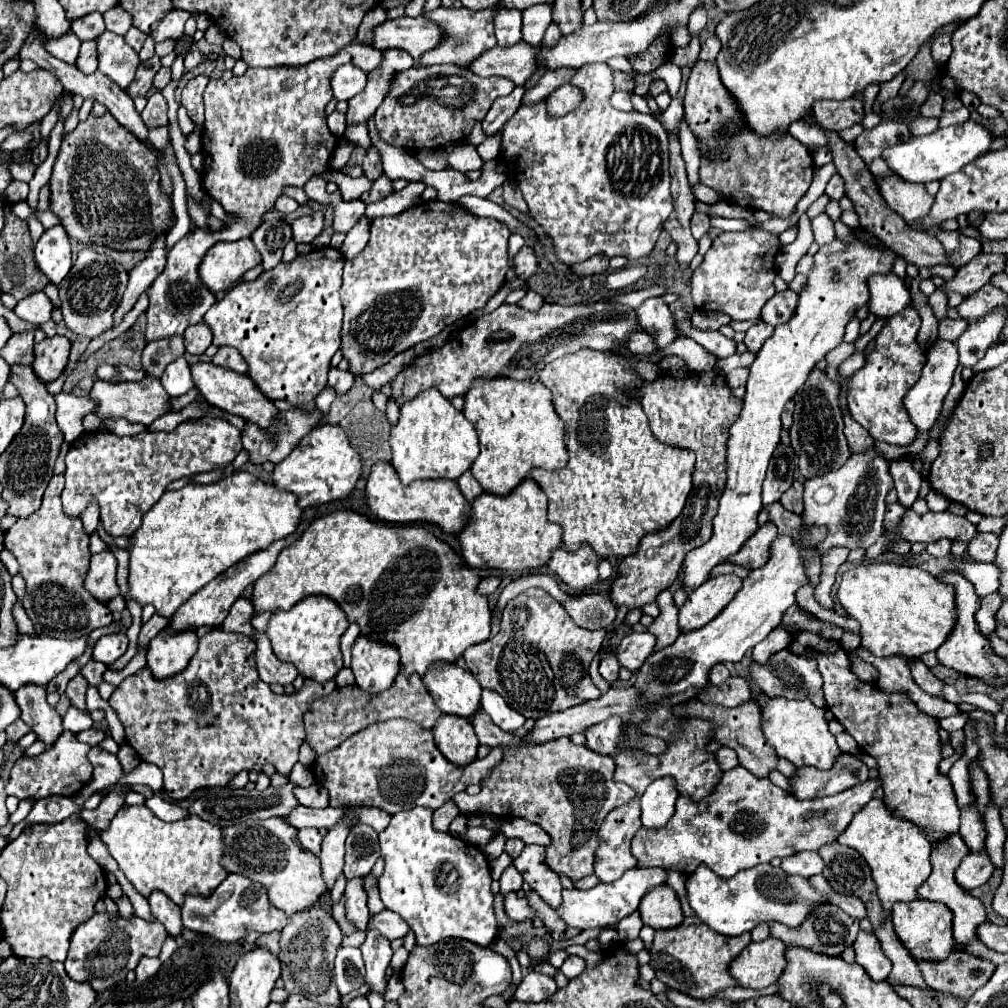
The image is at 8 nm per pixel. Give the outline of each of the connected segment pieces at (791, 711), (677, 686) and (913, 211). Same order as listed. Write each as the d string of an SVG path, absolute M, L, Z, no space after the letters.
M765 694L757 696L757 702L763 708L765 724L763 734L767 742L777 750L779 758L789 760L791 764L799 766L815 766L821 770L833 768L837 756L841 754L835 736L827 728L825 710L813 706L809 700L785 700L785 698L769 698Z
M805 526L805 538L801 540L801 546L797 546L789 536L777 536L771 548L769 562L763 568L753 570L743 580L743 588L737 592L733 602L703 628L683 632L675 640L675 644L653 652L637 672L635 688L641 690L649 702L657 702L661 696L683 692L689 686L707 684L709 670L719 662L739 662L747 650L767 638L767 634L781 624L783 612L791 604L795 604L795 590L807 584L805 560L801 558L801 550L815 548L817 542L825 538L825 534L825 528Z
M875 176L879 184L879 192L883 200L893 208L899 216L903 216L909 224L919 220L929 212L933 204L933 196L927 194L925 184L911 184L901 180L899 176Z

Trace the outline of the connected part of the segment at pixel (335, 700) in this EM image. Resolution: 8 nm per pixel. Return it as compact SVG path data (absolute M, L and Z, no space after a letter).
M399 672L393 686L377 696L361 692L357 686L337 688L329 696L313 700L313 704L307 708L303 720L305 720L305 730L307 730L307 742L313 746L317 756L321 756L321 754L329 752L331 748L337 748L337 744L347 740L351 734L361 732L369 724L385 722L391 718L407 718L407 720L421 724L423 728L433 728L441 714L443 712L437 708L437 704L429 696L423 680L415 674L411 678L407 678L403 672Z

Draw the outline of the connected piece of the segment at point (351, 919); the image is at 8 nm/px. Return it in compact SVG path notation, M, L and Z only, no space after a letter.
M361 878L347 880L347 888L345 888L345 918L355 930L359 930L359 932L367 930L369 910L367 910L367 896L365 896L365 890L361 886Z

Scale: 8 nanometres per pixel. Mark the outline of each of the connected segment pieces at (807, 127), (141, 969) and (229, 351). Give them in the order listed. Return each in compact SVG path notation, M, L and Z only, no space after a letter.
M807 120L793 122L789 126L789 134L805 146L821 146L823 148L827 144L827 134L823 130L819 130L815 124L807 122Z
M141 958L139 966L137 966L137 970L135 970L137 980L139 980L139 982L143 982L143 980L151 978L151 976L159 970L159 966L161 966L159 958Z
M229 346L219 348L219 352L213 356L213 364L229 368L229 370L235 370L239 374L247 374L249 372L249 366L245 364L243 356L235 348L229 348Z

